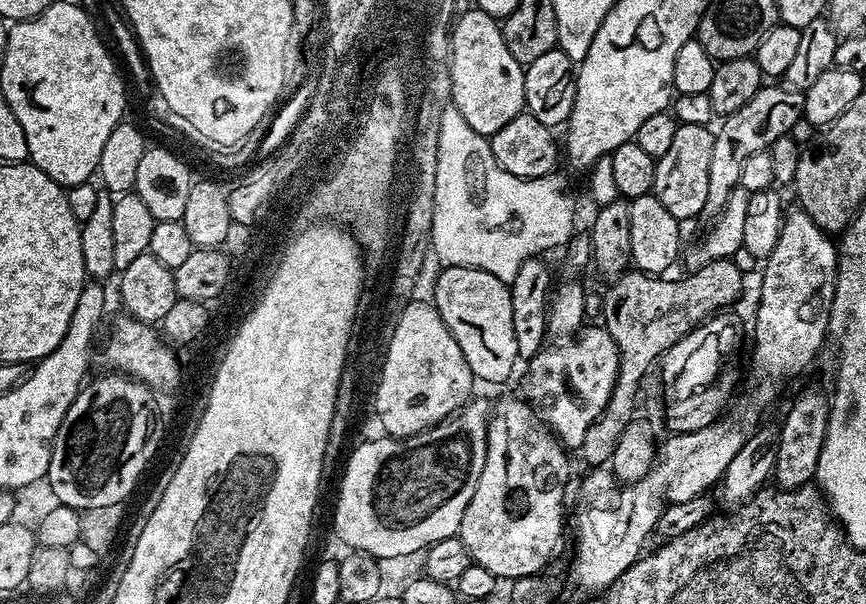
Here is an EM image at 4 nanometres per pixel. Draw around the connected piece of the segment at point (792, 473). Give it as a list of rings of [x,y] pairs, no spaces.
[[[804,392],[789,406],[788,413],[784,416],[784,424],[779,425],[780,439],[774,445],[773,473],[777,489],[791,490],[813,483],[818,454],[822,454],[822,446],[826,442],[829,407],[829,397],[820,392]]]

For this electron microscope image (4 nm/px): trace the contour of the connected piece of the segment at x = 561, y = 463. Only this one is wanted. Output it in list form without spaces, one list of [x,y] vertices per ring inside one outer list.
[[[519,395],[504,400],[500,405],[493,407],[488,421],[488,449],[486,450],[486,462],[482,470],[482,478],[478,478],[478,486],[474,490],[474,498],[470,498],[470,506],[466,506],[466,514],[462,514],[460,540],[465,544],[471,563],[478,566],[486,566],[490,574],[494,574],[501,581],[515,582],[524,576],[535,576],[543,573],[543,568],[552,560],[552,555],[560,548],[564,540],[564,491],[568,488],[568,456],[565,445],[561,443],[555,432],[548,427],[547,423],[538,415],[535,408],[527,399]]]

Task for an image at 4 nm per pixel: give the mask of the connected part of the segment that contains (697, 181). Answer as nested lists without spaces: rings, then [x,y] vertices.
[[[677,123],[674,143],[670,150],[656,161],[656,177],[652,192],[674,214],[674,218],[687,222],[691,216],[700,216],[706,206],[706,194],[710,186],[710,153],[714,151],[715,131],[709,125],[690,126]]]

